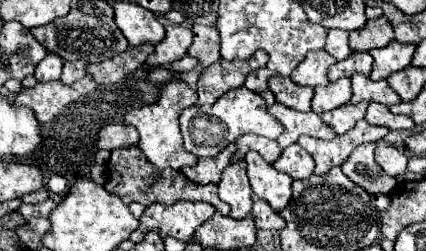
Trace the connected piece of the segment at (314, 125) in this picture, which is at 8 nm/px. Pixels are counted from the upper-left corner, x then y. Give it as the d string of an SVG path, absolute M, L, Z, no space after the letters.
M275 102L269 108L269 114L273 118L277 118L285 126L283 134L277 138L281 148L287 148L287 146L295 144L301 134L323 138L323 140L335 138L335 130L327 128L327 124L323 124L321 116L317 112L313 112L313 110L311 112L295 112L293 108L287 108L285 104Z

